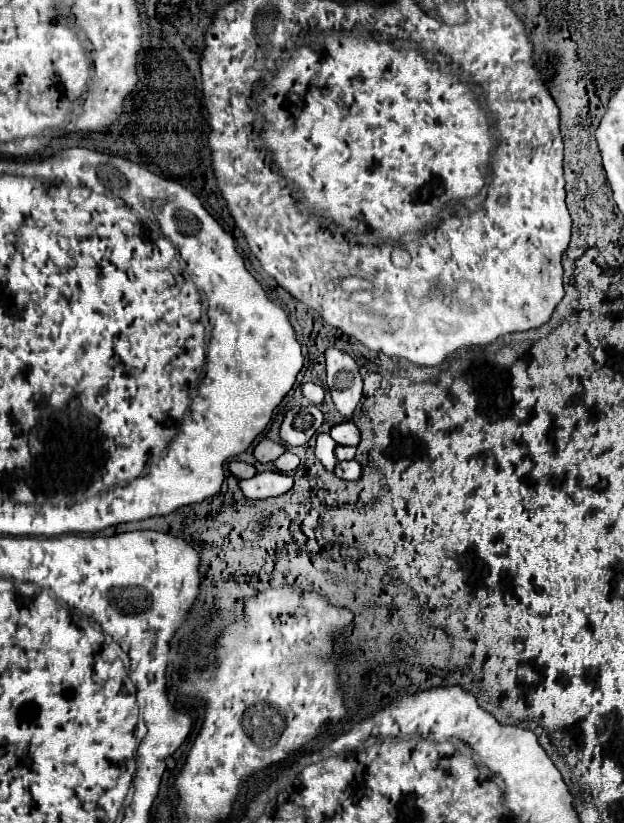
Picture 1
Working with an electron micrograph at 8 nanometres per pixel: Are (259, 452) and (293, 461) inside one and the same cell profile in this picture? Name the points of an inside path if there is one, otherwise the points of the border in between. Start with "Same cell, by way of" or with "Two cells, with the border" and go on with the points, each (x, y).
Two cells, with the border (273, 463), (276, 462), (276, 459), (278, 459), (280, 455), (283, 455), (289, 449)

